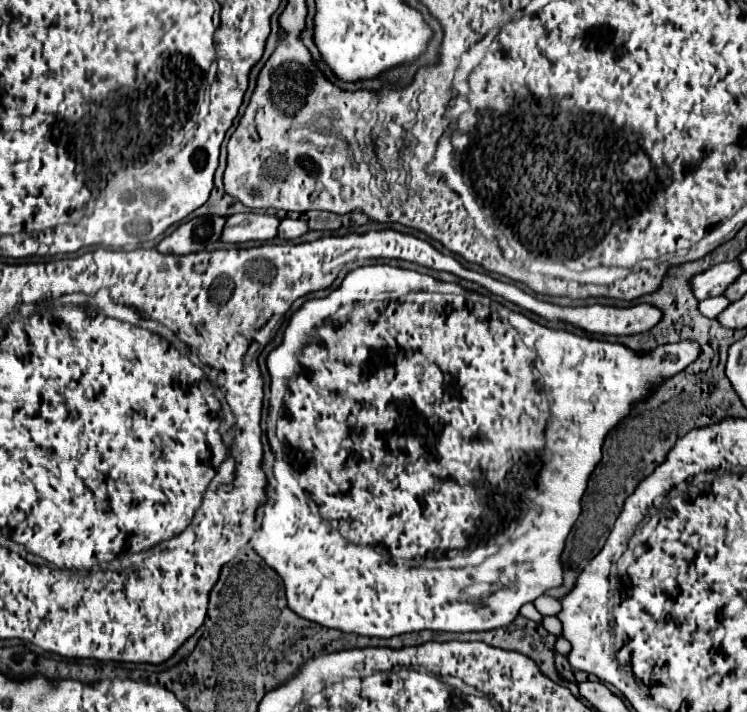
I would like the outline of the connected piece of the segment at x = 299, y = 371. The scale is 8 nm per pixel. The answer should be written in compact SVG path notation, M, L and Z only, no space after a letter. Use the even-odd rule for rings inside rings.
M368 265L368 267L358 267L358 269L350 271L350 273L346 275L346 279L342 281L342 285L340 285L336 291L332 291L328 297L306 301L306 303L302 305L302 309L298 309L298 311L292 315L290 325L286 327L282 345L280 345L278 349L274 349L274 351L268 355L268 369L270 369L270 375L272 375L272 383L270 383L271 398L269 404L271 406L269 408L270 414L268 416L267 435L270 444L274 445L274 454L276 458L276 469L274 469L276 473L274 473L274 477L272 477L271 480L271 477L268 479L269 486L273 490L274 503L268 503L266 509L264 509L264 513L266 513L264 517L266 517L266 519L264 519L264 525L262 525L262 529L260 529L260 533L258 533L256 541L254 541L254 549L256 549L256 553L258 553L272 569L276 569L276 573L280 573L280 577L284 579L286 595L288 595L288 607L290 607L294 613L298 613L300 617L304 617L304 619L308 619L308 621L314 621L314 623L318 623L318 625L330 627L330 629L340 629L340 631L346 631L346 633L368 635L368 637L394 637L394 635L412 633L412 631L424 631L424 629L430 629L430 631L450 631L450 633L466 633L466 631L490 631L490 629L504 627L504 625L508 625L508 623L512 623L512 621L516 619L516 615L520 613L520 607L522 607L524 603L532 603L534 599L538 599L540 595L544 595L548 589L554 589L554 587L560 587L560 585L562 585L562 563L560 563L560 553L562 553L562 549L564 549L564 541L566 541L568 533L572 531L572 527L574 527L578 515L580 515L580 497L582 497L584 491L586 491L588 477L590 477L594 465L600 461L600 449L602 449L602 443L604 443L606 433L608 433L620 419L624 419L624 417L630 413L630 409L634 407L634 403L646 399L646 395L650 393L650 387L652 387L654 383L660 383L662 379L680 373L680 371L686 369L690 363L694 363L694 361L698 359L700 353L702 353L702 349L696 345L696 341L680 341L680 343L656 347L652 353L640 355L640 353L634 353L632 349L628 349L628 347L624 347L624 345L620 345L620 343L608 343L608 341L578 337L578 335L574 335L574 333L570 333L570 331L548 329L548 327L544 327L544 325L538 325L538 323L530 321L528 317L524 317L524 315L520 315L520 313L514 313L514 311L510 311L510 309L506 309L506 307L502 307L502 305L490 301L488 297L482 297L480 293L470 293L470 291L464 291L464 289L462 289L462 291L458 289L456 293L446 293L444 283L440 283L440 281L428 277L428 275L416 273L416 271L406 271L406 269L392 267L392 265ZM522 341L524 341L532 351L536 351L538 371L536 371L536 367L534 367L534 359L532 359L530 349L524 347ZM364 347L380 347L380 349L378 349L378 353L368 353L368 357L366 357L364 351L368 351L368 349L364 349ZM446 373L451 375L451 383L444 379ZM548 405L550 405L550 417L548 417L548 425L546 425L546 431L544 431L544 419L546 419ZM544 433L546 433L550 451L546 449ZM480 497L496 497L496 509L494 509L494 507L488 507L486 503L482 503Z

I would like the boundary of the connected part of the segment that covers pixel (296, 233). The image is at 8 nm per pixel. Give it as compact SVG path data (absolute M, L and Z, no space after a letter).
M282 219L278 237L290 241L290 239L298 239L298 237L302 237L302 235L306 235L306 233L308 233L308 225L306 225L302 219L296 219L296 221L292 221L292 219Z

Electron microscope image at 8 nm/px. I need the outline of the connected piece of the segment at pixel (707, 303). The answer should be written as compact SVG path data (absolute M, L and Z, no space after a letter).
M720 295L720 297L710 297L710 299L700 301L698 307L700 307L700 313L702 315L706 315L710 319L716 319L728 305L730 305L730 301L724 295Z

